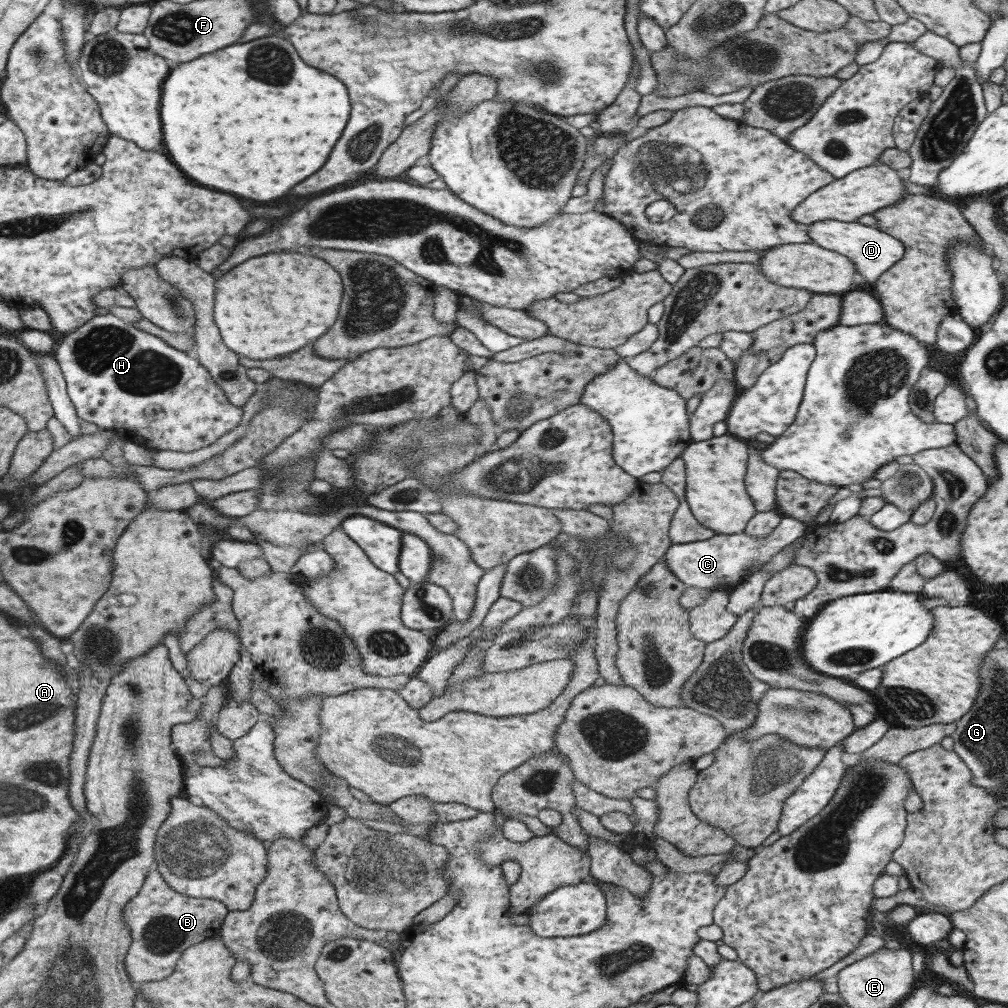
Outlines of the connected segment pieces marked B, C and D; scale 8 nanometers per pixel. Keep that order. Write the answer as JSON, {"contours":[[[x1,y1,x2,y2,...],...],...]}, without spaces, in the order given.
{"contours":[[[157,870,149,871,139,892,125,904,121,914,129,927,130,944,123,964,133,987,172,974,181,953,189,946,215,936,227,912,225,905,217,900,186,897,175,892]],[[781,517,773,531,765,537,748,536,741,532,740,534,715,534,711,538,698,539,697,542,670,543,663,560,669,571,686,587,723,591,725,587,731,587,731,584,744,581,752,567,761,569,784,546,804,535,805,530,801,521]],[[821,220,806,227,809,242,847,257,853,262,853,268,857,270,859,278,865,278,865,282,875,282,877,277,889,270,905,252,901,242,885,231,877,229,876,226,865,226,857,222]]]}

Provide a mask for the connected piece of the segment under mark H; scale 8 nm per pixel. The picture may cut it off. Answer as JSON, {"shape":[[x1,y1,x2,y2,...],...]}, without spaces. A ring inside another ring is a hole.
{"shape":[[111,313,93,316,85,324,56,340,51,354,60,366,67,396,80,420,98,428,111,430,117,437,134,442,148,450,189,452,215,442,233,430,243,411,233,406,213,382,208,370,184,352,167,346,161,338,137,330,131,323]]}

